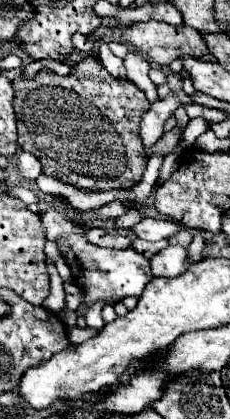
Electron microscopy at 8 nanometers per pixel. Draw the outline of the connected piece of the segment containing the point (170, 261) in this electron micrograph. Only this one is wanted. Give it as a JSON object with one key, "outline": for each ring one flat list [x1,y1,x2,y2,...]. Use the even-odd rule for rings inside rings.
{"outline":[[166,246,164,250,156,252,150,258,150,266,152,266,152,274,154,276,180,276,182,272,186,272,192,264,186,262,186,248,182,246]]}

